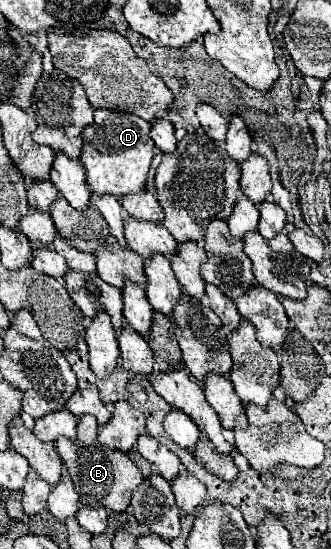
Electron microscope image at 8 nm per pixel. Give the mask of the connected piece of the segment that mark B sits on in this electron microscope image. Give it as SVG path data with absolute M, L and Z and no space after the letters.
M81 416L77 422L75 442L61 438L59 442L55 442L55 446L57 446L59 456L67 464L69 476L71 476L75 490L79 492L79 498L85 506L91 506L91 508L105 506L107 510L123 512L129 506L131 492L143 482L143 476L125 452L113 450L113 448L103 448L99 444L97 428L99 428L99 424L97 424L95 416Z

